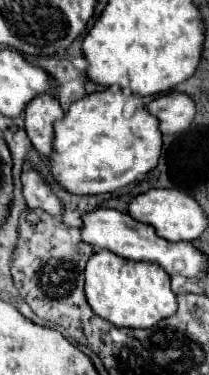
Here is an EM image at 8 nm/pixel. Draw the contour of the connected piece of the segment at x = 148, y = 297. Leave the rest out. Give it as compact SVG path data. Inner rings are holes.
M97 250L87 262L85 300L97 316L109 320L117 328L151 328L177 312L169 274L159 264L125 260L113 256L109 250Z

